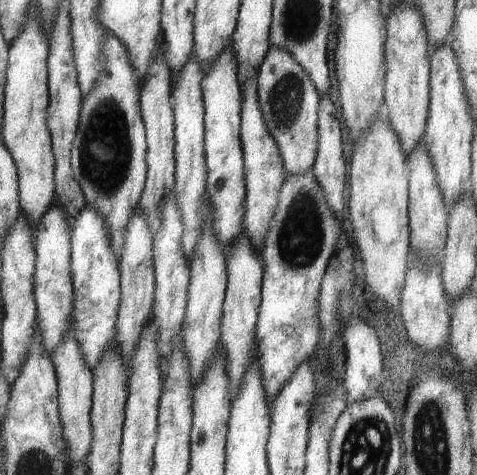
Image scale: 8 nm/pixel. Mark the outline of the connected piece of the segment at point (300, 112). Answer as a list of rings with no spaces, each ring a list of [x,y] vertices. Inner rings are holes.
[[[270,43],[268,57],[259,70],[258,96],[260,109],[264,113],[270,135],[280,147],[285,172],[306,173],[314,168],[318,158],[320,101],[317,86],[312,82],[306,69],[296,61],[296,57]]]

